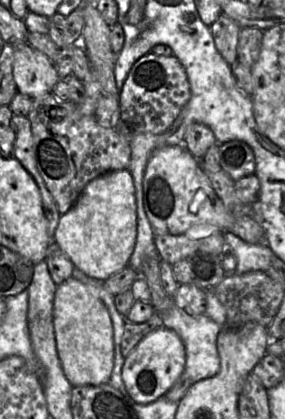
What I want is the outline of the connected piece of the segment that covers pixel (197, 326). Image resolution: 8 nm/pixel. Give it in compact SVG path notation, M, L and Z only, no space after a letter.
M176 305L158 313L164 327L173 330L182 339L186 351L185 374L196 383L211 378L220 371L220 357L217 349L217 339L223 327L204 315L190 316Z

